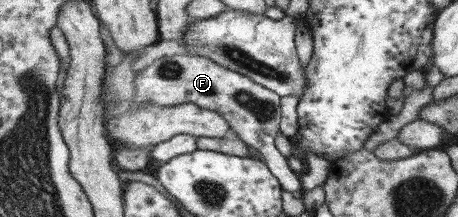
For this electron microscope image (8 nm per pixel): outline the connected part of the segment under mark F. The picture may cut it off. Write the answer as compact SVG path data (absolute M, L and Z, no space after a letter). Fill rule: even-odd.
M166 55L137 72L131 110L144 104L173 106L179 103L194 104L223 117L232 136L259 153L264 166L278 181L281 190L290 193L301 190L301 183L289 169L287 159L274 146L274 137L278 135L281 118L279 95L254 83L245 75L198 56Z

